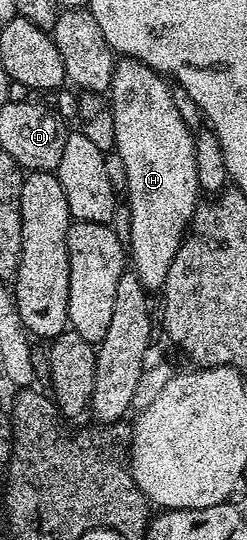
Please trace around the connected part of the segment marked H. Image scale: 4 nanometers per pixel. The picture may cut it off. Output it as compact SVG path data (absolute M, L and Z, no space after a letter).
M121 59L114 64L113 78L107 90L107 100L114 115L115 151L123 159L124 170L127 171L124 189L129 195L127 204L130 209L127 249L131 254L132 272L137 274L141 286L147 291L160 290L164 286L171 259L175 259L175 251L179 251L181 240L185 238L193 213L199 204L194 134L175 107L170 86L170 82L162 74L141 61Z

